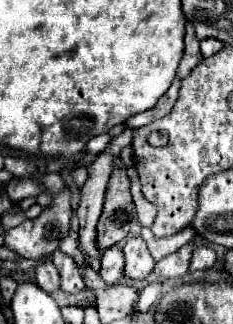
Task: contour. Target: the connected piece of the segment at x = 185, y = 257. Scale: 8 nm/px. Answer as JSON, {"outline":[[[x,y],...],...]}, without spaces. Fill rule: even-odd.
{"outline":[[[195,242],[185,244],[183,248],[179,248],[175,254],[163,258],[161,262],[155,264],[153,274],[157,278],[175,278],[175,276],[183,276],[189,270],[189,262],[191,262],[191,254],[197,248]]]}

